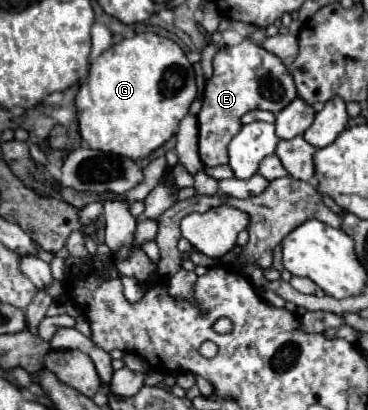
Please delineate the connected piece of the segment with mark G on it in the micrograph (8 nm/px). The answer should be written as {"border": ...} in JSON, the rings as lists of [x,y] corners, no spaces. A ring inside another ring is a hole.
{"border":[[[155,33],[123,39],[93,61],[87,83],[77,95],[81,139],[91,149],[133,161],[145,159],[173,137],[195,97],[193,67],[175,41]]]}

